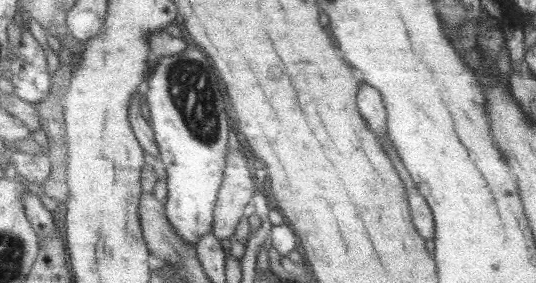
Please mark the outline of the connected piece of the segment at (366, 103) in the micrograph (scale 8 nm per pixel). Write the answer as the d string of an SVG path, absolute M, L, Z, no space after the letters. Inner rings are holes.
M362 82L361 91L357 97L358 108L360 108L366 122L370 124L370 132L377 136L380 145L384 144L384 139L389 139L389 133L386 131L388 113L385 112L381 93L370 84Z

